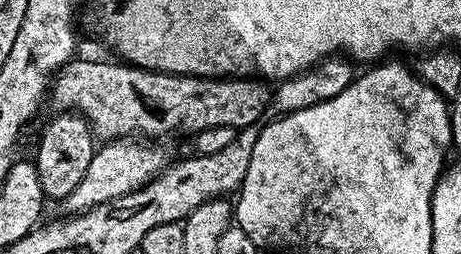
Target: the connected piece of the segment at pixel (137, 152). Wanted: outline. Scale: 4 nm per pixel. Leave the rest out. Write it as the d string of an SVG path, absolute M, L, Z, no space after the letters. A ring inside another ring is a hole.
M115 139L105 142L95 152L94 158L88 164L88 171L85 172L76 189L64 200L64 205L70 208L67 210L71 214L83 213L94 205L123 197L132 191L144 188L168 164L165 151L158 145L161 144L147 143L142 139Z

